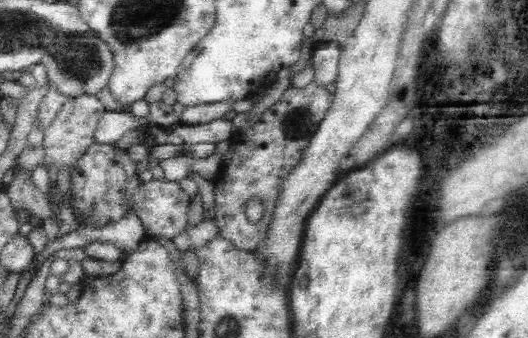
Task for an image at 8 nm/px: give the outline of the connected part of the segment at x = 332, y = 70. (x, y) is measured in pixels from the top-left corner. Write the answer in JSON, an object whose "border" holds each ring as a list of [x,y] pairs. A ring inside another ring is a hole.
{"border":[[[334,41],[328,42],[322,48],[312,50],[311,64],[315,70],[313,81],[326,86],[337,79],[339,71],[339,58],[342,46]]]}

